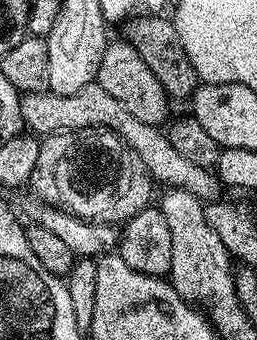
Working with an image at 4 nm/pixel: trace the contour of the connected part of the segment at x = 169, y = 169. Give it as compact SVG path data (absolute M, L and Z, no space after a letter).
M93 84L82 88L78 92L74 92L70 96L62 96L51 92L25 94L21 97L20 104L23 125L37 136L61 134L63 130L78 130L81 126L94 126L106 130L114 130L130 148L134 148L134 152L138 152L138 156L142 156L142 164L146 164L148 174L152 177L153 183L160 185L161 182L161 187L190 192L194 196L198 196L200 201L205 204L221 197L222 183L212 170L203 170L198 168L198 164L190 164L190 160L186 160L172 147L167 133L161 127L151 126L142 120L138 120L138 116L133 116L123 104L118 104L118 100L114 100L114 96L110 96L110 92L106 92L106 88Z

